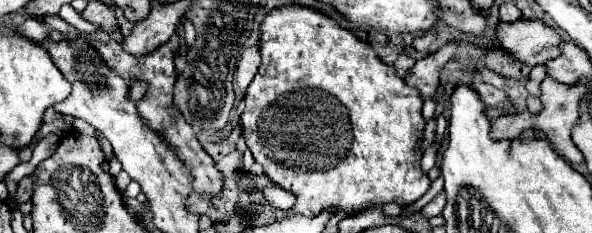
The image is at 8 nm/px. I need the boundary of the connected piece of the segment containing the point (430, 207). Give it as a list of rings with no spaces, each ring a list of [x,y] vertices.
[[[439,194],[437,198],[433,198],[433,200],[423,208],[423,216],[437,216],[437,214],[441,214],[443,206],[445,206],[445,194]]]

